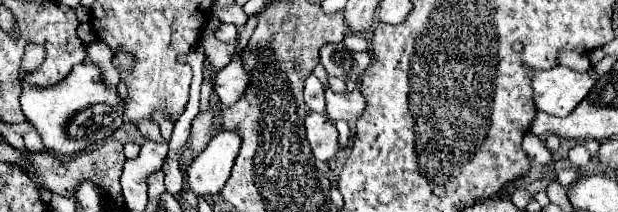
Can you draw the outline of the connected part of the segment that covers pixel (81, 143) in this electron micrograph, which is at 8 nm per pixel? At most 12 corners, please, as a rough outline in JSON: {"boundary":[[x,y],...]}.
{"boundary":[[96,64],[20,102],[42,144],[82,152],[124,122]]}

